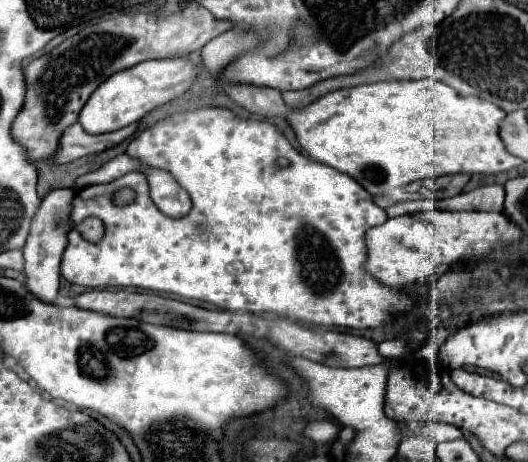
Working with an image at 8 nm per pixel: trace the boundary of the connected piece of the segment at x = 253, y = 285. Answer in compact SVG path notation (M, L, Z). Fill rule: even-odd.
M199 109L199 111L187 111L187 113L179 113L173 115L165 121L159 121L155 127L143 131L137 139L131 141L129 145L129 153L133 159L139 159L141 163L145 163L147 167L153 169L163 169L167 173L171 173L171 177L189 193L193 207L185 217L167 217L165 213L157 211L157 205L151 201L149 195L149 181L147 175L141 171L131 171L123 177L119 177L113 183L107 185L93 185L93 187L85 187L81 191L77 191L75 199L73 199L73 213L71 219L73 223L81 223L87 217L99 217L105 225L105 235L93 243L87 241L81 233L77 233L77 229L73 229L69 233L69 245L63 253L61 259L61 275L69 281L69 283L77 283L83 287L141 287L141 289L149 289L149 291L159 291L159 293L173 293L179 297L187 297L187 299L199 299L199 301L207 301L217 305L219 309L225 311L247 311L247 313L273 313L279 317L287 317L305 325L323 325L323 327L347 327L347 329L375 329L375 327L385 327L395 315L407 313L411 311L411 307L415 305L415 295L403 293L395 287L383 285L381 281L377 281L375 277L371 277L363 267L367 261L367 247L365 247L365 233L371 227L377 227L381 223L387 221L387 213L377 207L373 203L373 197L349 175L317 163L305 155L301 155L283 135L281 131L265 121L253 121L253 119L239 119L235 117L231 111L227 109ZM129 187L135 191L135 199L127 205L117 205L113 203L113 193L117 193L119 189Z

